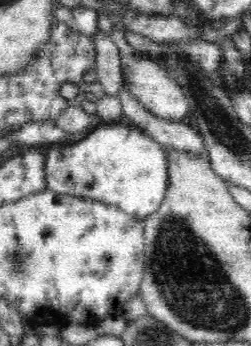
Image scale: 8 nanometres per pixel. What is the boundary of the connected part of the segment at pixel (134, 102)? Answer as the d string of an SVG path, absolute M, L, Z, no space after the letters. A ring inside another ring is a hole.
M126 86L118 94L124 115L136 124L137 129L151 135L153 141L172 150L182 150L189 154L205 154L206 146L201 133L181 121L169 121L151 114L136 98L131 96Z

